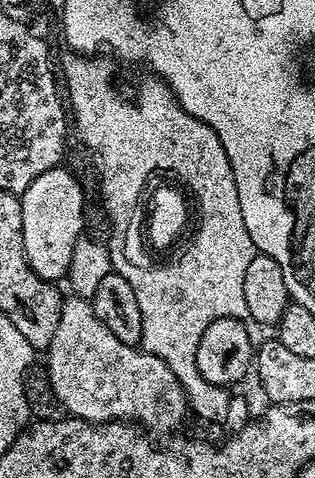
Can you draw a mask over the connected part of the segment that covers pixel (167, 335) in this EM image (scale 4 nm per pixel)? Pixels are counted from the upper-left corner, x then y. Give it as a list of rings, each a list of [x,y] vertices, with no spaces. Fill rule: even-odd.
[[[150,74],[141,83],[148,88],[146,94],[150,94],[150,160],[142,160],[142,164],[115,166],[110,164],[110,160],[106,160],[106,156],[97,156],[96,164],[100,169],[100,197],[102,196],[103,202],[106,203],[106,212],[111,216],[110,224],[114,227],[110,232],[110,240],[108,239],[110,263],[113,271],[120,273],[128,281],[128,286],[132,286],[132,291],[136,293],[136,303],[140,306],[144,322],[140,347],[143,352],[165,362],[172,374],[184,374],[184,364],[186,360],[192,360],[192,352],[196,352],[196,346],[200,346],[200,338],[204,338],[204,330],[208,330],[208,326],[212,326],[217,320],[233,316],[241,321],[247,319],[244,273],[248,271],[248,265],[252,263],[256,249],[248,229],[244,226],[232,166],[228,162],[228,154],[224,154],[224,146],[220,146],[216,130],[209,128],[203,120],[197,120],[195,116],[185,112],[178,105],[177,96],[166,85],[165,80]],[[152,162],[158,164],[158,168],[150,168]],[[161,176],[167,176],[170,179],[167,181],[181,185],[191,201],[198,200],[198,233],[195,234],[194,241],[175,260],[168,264],[153,264],[142,253],[141,248],[141,244],[144,244],[144,193],[147,191],[146,179]]]

